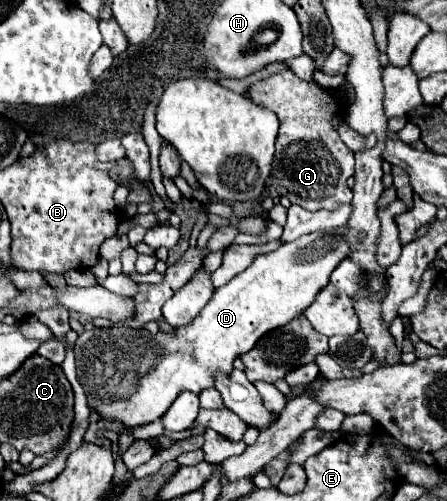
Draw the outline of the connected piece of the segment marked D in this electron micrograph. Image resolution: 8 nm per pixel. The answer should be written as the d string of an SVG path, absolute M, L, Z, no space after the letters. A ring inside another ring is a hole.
M346 226L332 228L332 230L318 230L300 236L294 242L282 244L278 250L260 254L254 262L234 276L228 284L216 288L210 302L202 308L200 316L196 316L190 324L182 328L174 328L174 332L158 332L150 336L146 330L126 328L126 326L112 326L112 328L94 328L86 330L78 336L74 346L76 366L78 366L78 382L82 384L90 410L96 410L102 420L114 420L134 430L138 426L150 424L164 416L164 412L172 406L180 392L188 390L200 394L206 388L214 388L214 378L218 374L230 374L232 362L254 348L254 344L270 330L282 328L292 318L304 312L306 306L314 302L314 296L328 284L332 270L344 260L350 252L348 238L350 230Z

